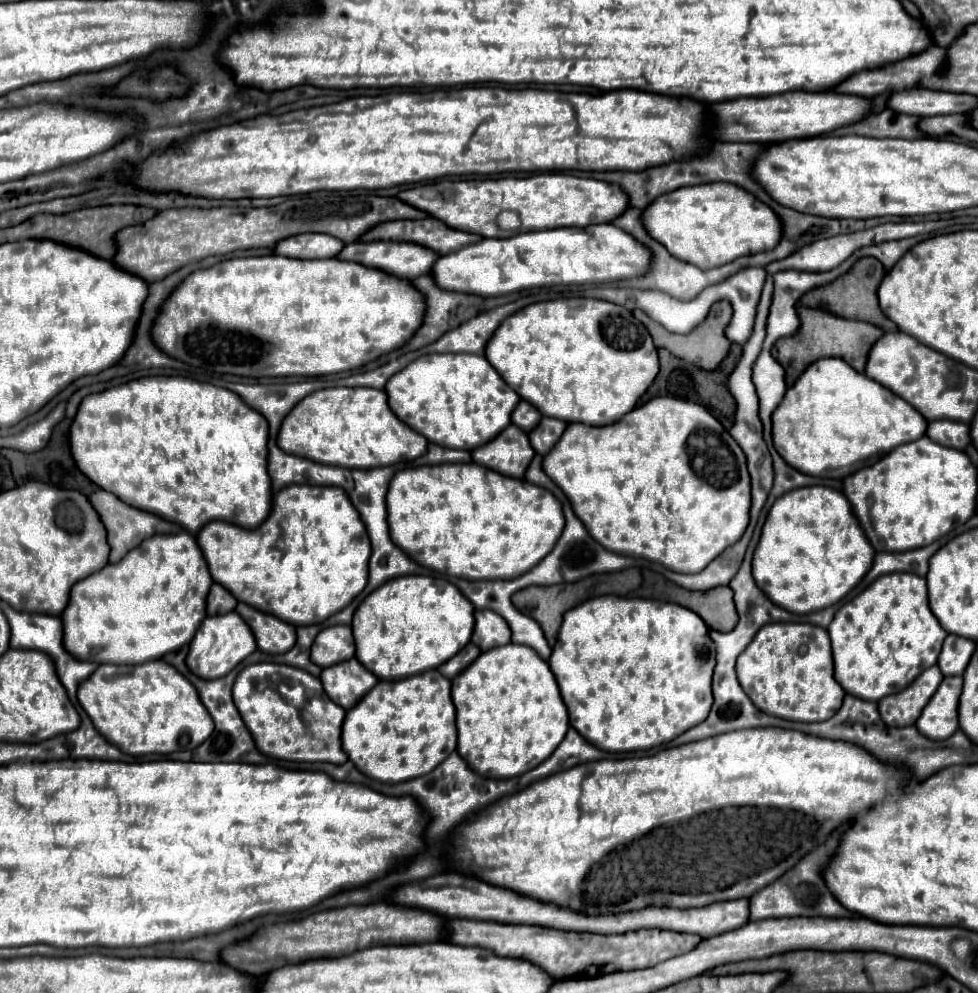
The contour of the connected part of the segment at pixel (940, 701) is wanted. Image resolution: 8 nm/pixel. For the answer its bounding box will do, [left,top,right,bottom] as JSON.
[916,676,962,740]

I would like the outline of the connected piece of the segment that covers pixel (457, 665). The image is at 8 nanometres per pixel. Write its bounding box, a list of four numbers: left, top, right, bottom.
[438,642,480,678]

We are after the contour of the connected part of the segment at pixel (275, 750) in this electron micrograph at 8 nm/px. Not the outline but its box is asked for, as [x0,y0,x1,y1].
[234,662,348,764]

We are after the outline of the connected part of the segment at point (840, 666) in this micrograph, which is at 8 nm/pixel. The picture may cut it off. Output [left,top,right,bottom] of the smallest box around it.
[828,574,946,702]

